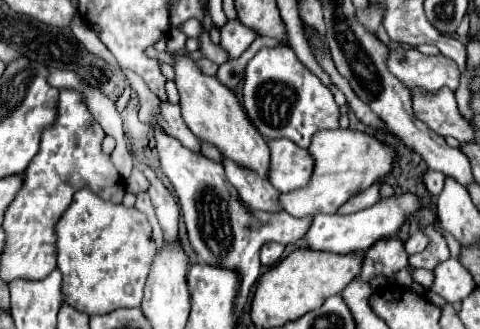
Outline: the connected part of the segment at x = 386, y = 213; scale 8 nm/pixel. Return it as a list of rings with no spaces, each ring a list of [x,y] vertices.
[[[402,195],[402,197],[390,197],[380,199],[376,205],[350,213],[350,215],[316,215],[312,227],[304,235],[306,247],[316,251],[328,251],[334,255],[350,255],[350,253],[362,253],[368,247],[372,247],[382,237],[392,237],[398,233],[400,225],[406,221],[406,217],[414,211],[418,211],[420,201],[414,195]]]

